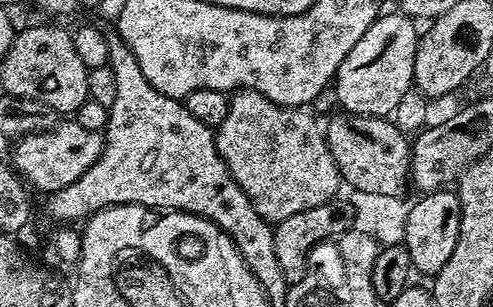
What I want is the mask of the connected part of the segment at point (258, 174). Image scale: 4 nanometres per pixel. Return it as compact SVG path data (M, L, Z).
M240 90L229 99L226 119L220 128L215 129L214 135L222 162L226 162L234 182L238 182L240 189L250 197L254 210L262 214L264 220L279 222L290 218L290 214L298 214L301 210L310 210L337 199L336 191L342 188L339 168L331 156L321 125L316 125L308 110L283 108L262 94Z

